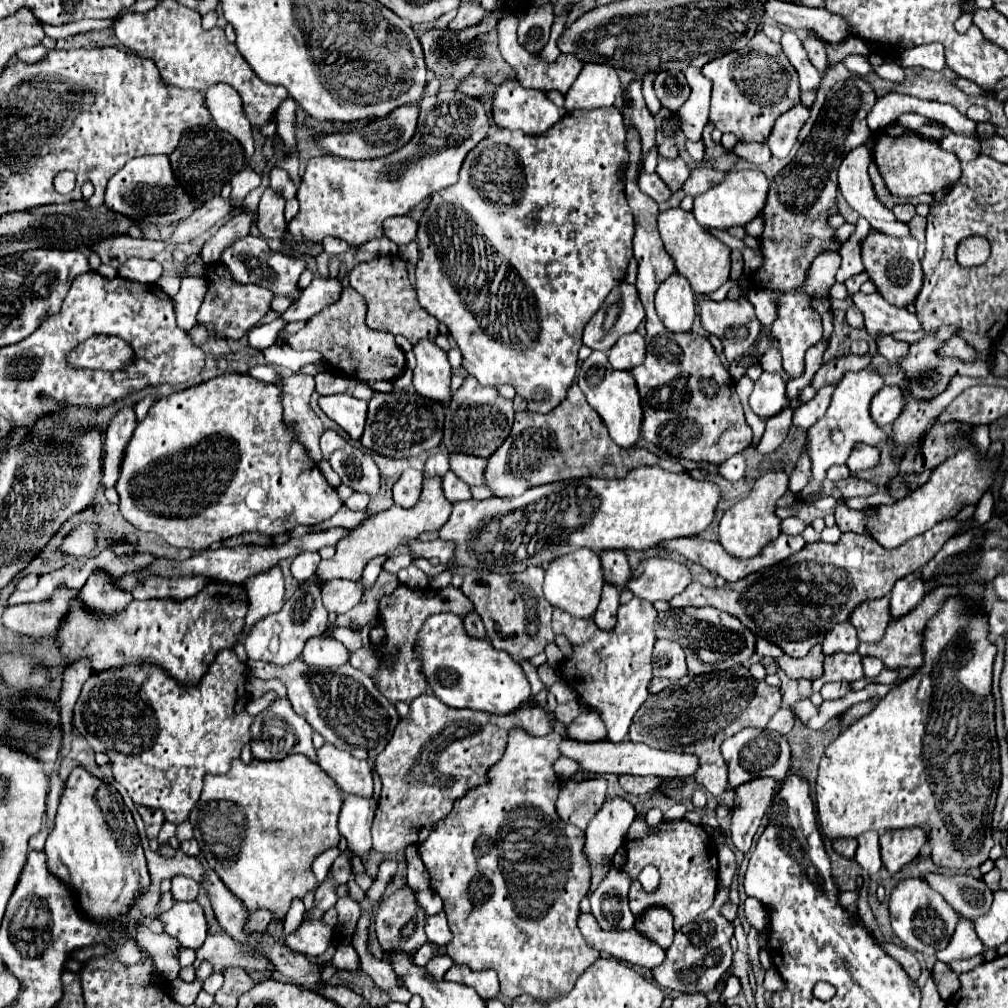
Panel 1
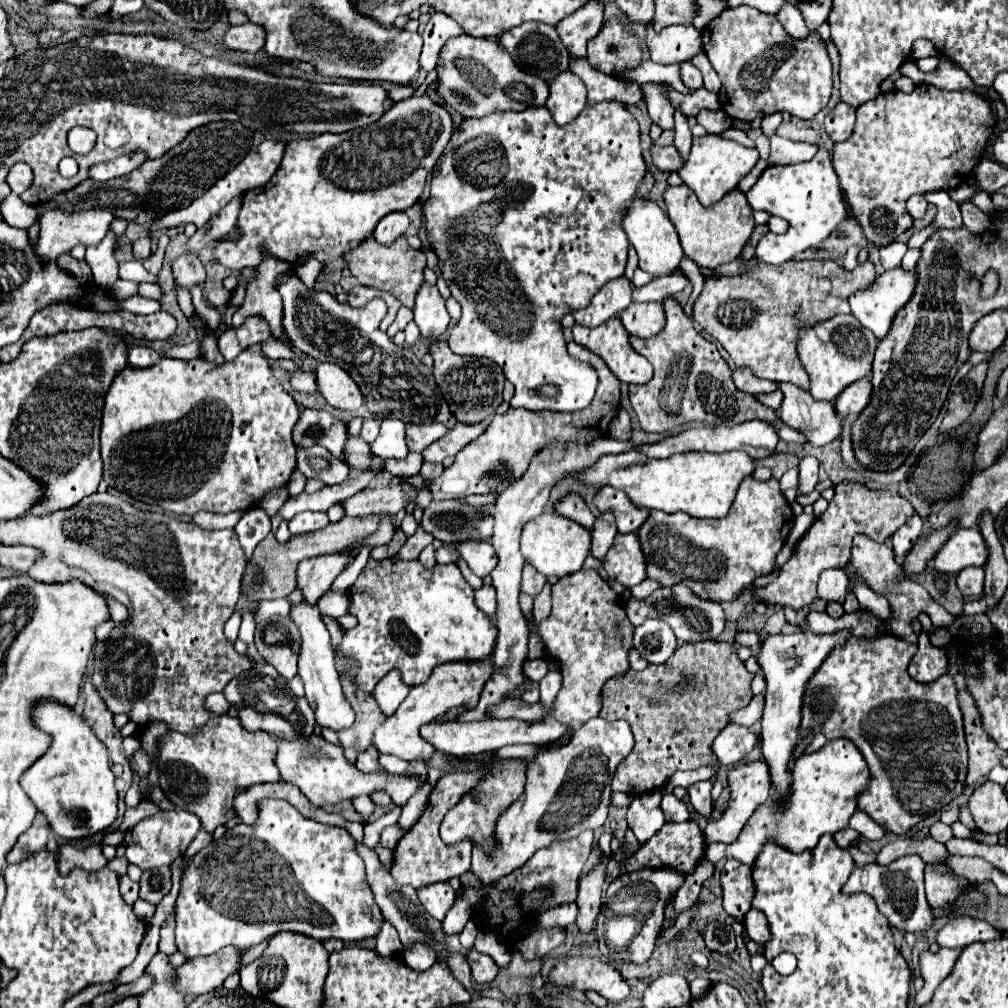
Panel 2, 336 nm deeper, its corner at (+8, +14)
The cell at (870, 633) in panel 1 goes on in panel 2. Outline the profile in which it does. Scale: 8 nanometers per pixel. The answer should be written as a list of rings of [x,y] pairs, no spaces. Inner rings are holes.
[[[855,537],[853,539],[853,549],[851,549],[851,559],[845,567],[845,573],[849,577],[849,581],[857,579],[861,583],[865,583],[867,587],[871,587],[875,593],[881,593],[888,599],[891,608],[892,616],[889,621],[884,621],[885,625],[893,633],[897,633],[897,637],[909,641],[909,643],[915,643],[917,641],[917,635],[913,633],[911,629],[911,619],[915,619],[919,613],[927,613],[933,621],[935,627],[947,627],[955,621],[953,615],[949,615],[941,605],[937,605],[933,601],[933,597],[915,581],[901,581],[901,567],[895,563],[895,557],[893,557],[893,549],[891,545],[873,545],[873,541],[869,541],[869,537]]]

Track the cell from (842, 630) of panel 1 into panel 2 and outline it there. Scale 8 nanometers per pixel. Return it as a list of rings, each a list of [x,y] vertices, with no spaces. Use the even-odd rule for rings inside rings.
[[[827,569],[819,577],[819,599],[827,603],[843,603],[845,595],[849,591],[849,579],[845,577],[843,569]]]

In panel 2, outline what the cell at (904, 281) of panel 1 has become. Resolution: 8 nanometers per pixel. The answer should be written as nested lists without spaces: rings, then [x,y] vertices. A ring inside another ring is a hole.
[[[925,83],[917,85],[909,95],[889,91],[857,107],[857,121],[851,139],[835,143],[833,147],[833,167],[853,217],[863,229],[863,237],[875,247],[887,247],[907,229],[911,229],[913,219],[905,209],[905,201],[913,193],[959,187],[977,165],[993,127],[995,121],[989,117],[989,109],[985,109],[985,101],[981,101],[981,97],[973,97],[973,93],[945,93]]]

